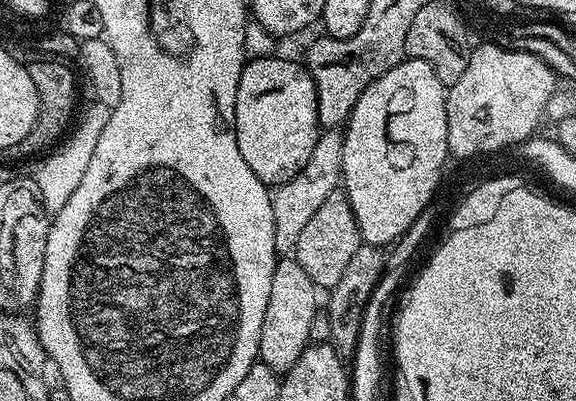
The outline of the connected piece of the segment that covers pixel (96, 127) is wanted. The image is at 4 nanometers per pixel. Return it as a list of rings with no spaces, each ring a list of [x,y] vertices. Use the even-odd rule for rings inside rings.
[[[93,100],[91,104],[84,114],[83,112],[79,114],[71,132],[51,152],[35,162],[37,165],[34,180],[40,192],[40,201],[50,215],[62,211],[62,207],[66,207],[66,199],[70,199],[70,195],[74,195],[74,191],[78,188],[78,183],[82,183],[82,175],[86,175],[86,167],[90,167],[90,158],[94,156],[94,147],[98,147],[102,130],[106,128],[106,123],[110,123],[112,106],[97,100]]]

